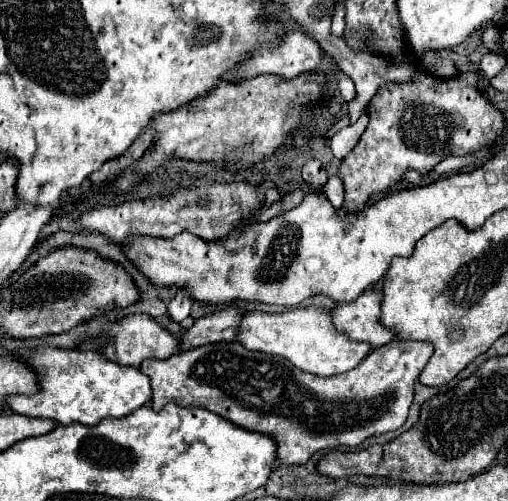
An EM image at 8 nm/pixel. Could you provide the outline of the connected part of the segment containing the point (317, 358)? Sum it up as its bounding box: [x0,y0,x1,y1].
[238,309,368,375]

